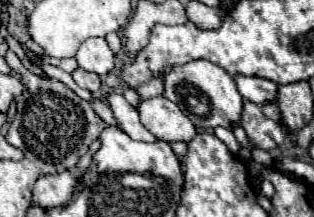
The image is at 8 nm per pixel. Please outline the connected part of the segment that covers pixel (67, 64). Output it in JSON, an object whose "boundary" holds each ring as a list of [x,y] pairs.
{"boundary":[[[40,57],[44,63],[50,63],[50,65],[56,65],[56,67],[60,67],[60,69],[64,69],[66,73],[72,73],[76,67],[78,67],[78,63],[76,63],[76,59],[72,57],[72,59],[54,59],[54,57]]]}

